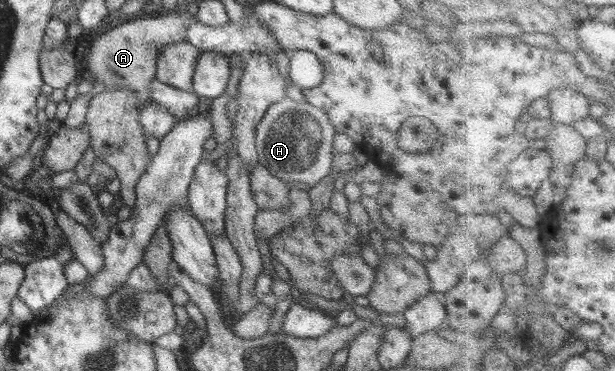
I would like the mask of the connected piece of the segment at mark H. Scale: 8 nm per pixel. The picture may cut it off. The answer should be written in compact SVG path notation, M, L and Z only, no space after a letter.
M287 96L268 108L256 131L259 163L272 175L287 182L302 181L313 186L333 172L332 141L337 131L323 109L294 102Z

